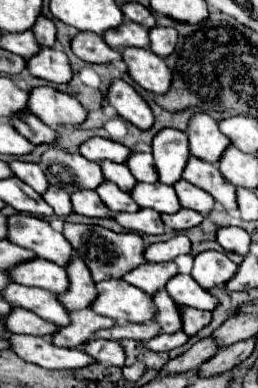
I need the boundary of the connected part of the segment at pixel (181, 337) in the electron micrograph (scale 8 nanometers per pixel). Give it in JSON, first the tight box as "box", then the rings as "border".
{"box":[143,330,189,352],"border":[[[179,330],[173,334],[157,334],[155,338],[143,342],[143,346],[147,350],[153,350],[153,352],[167,352],[167,350],[173,350],[177,346],[183,346],[187,340],[189,340],[189,336],[183,330]]]}

